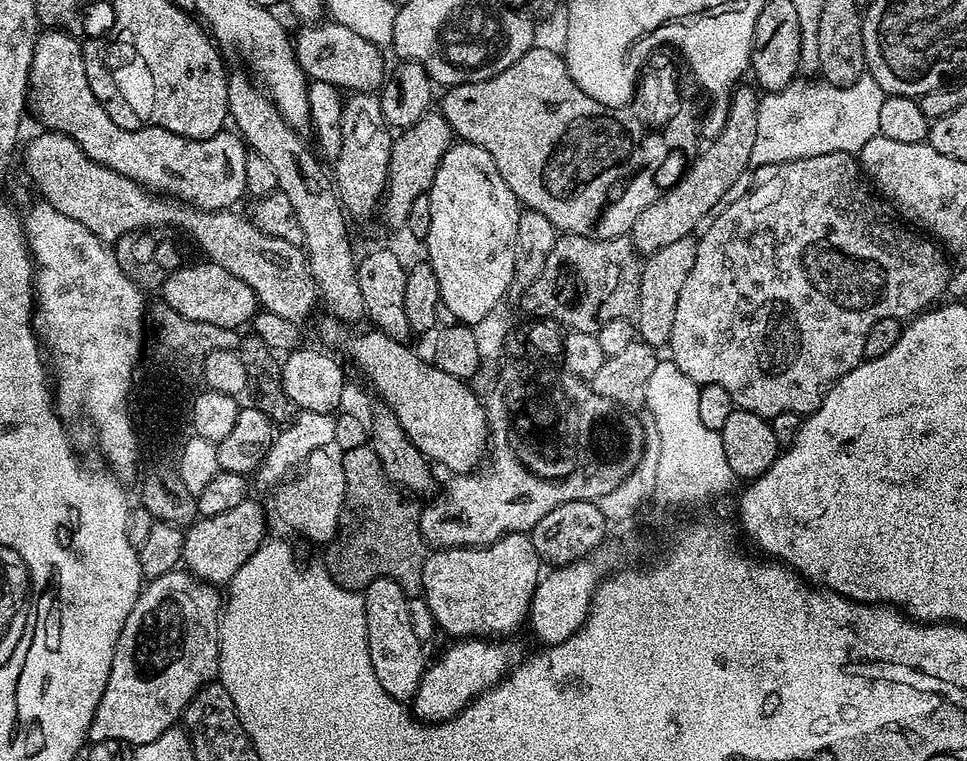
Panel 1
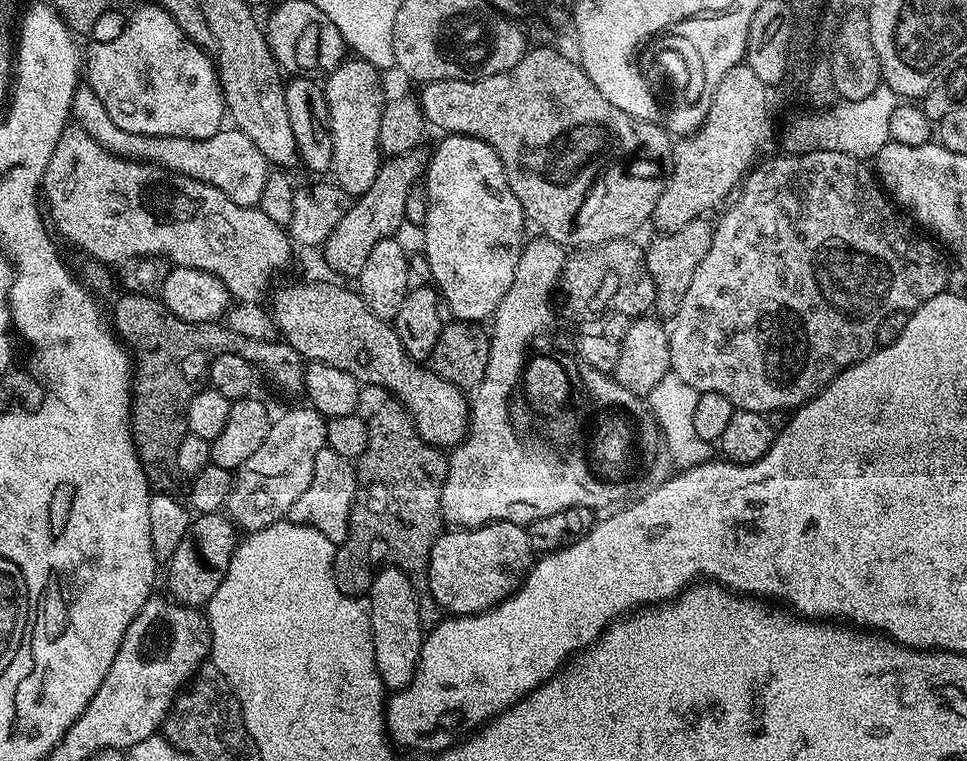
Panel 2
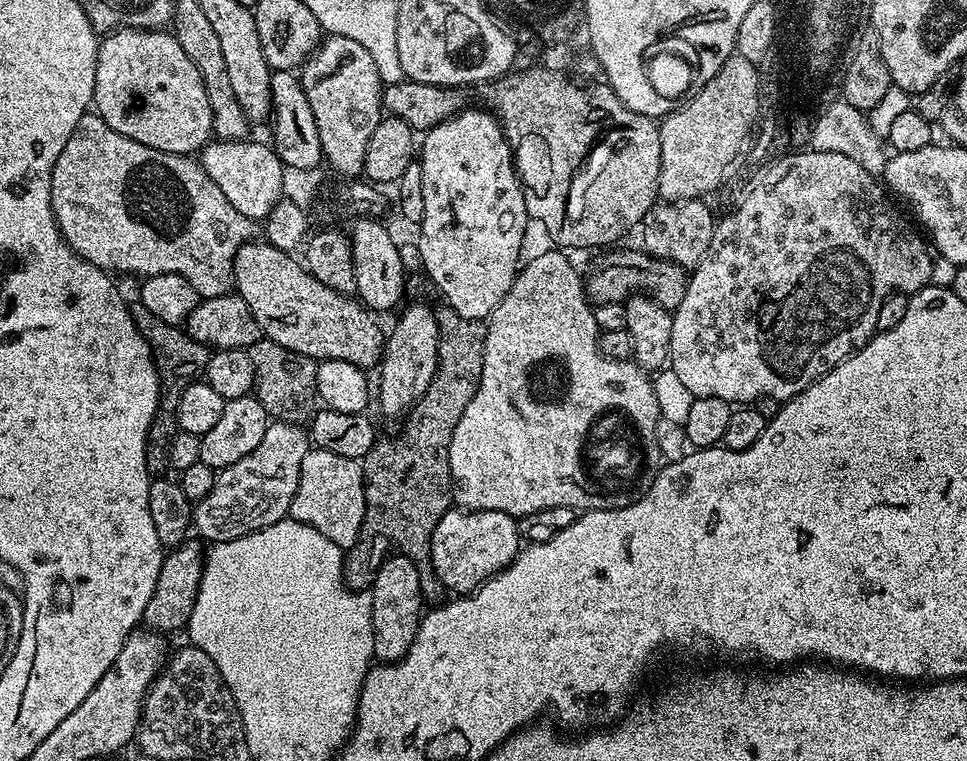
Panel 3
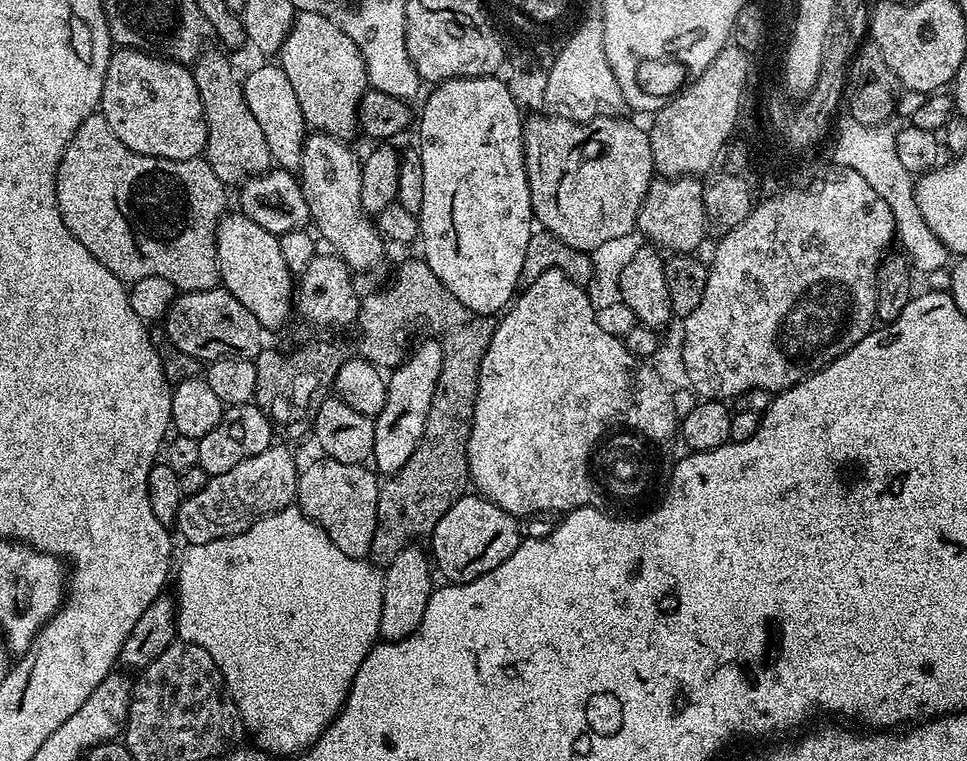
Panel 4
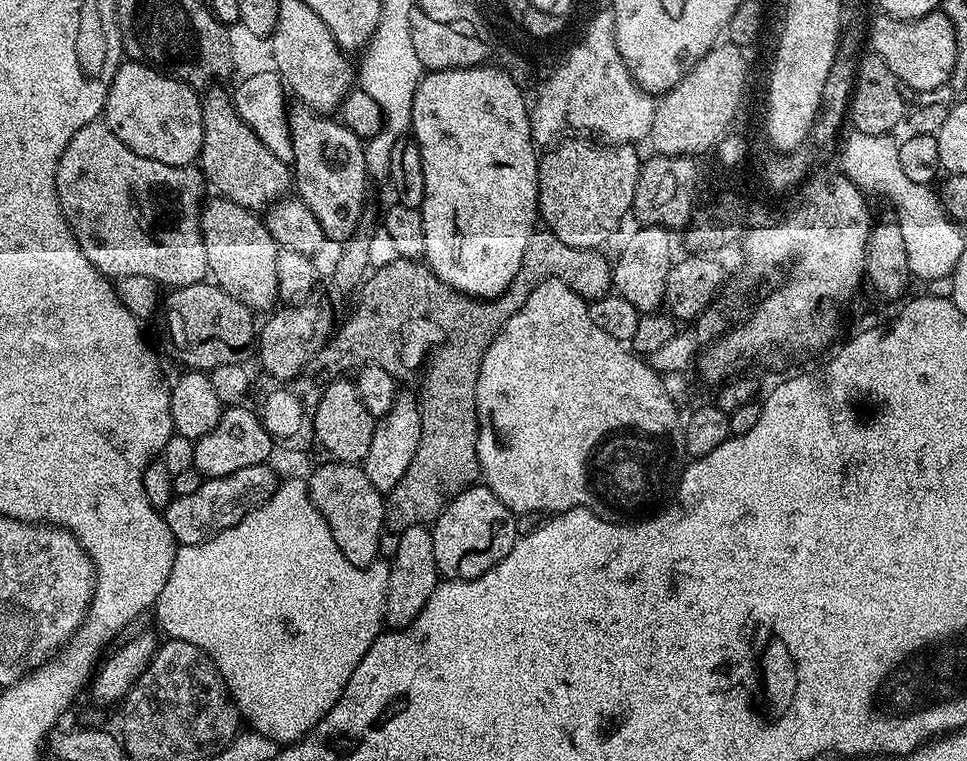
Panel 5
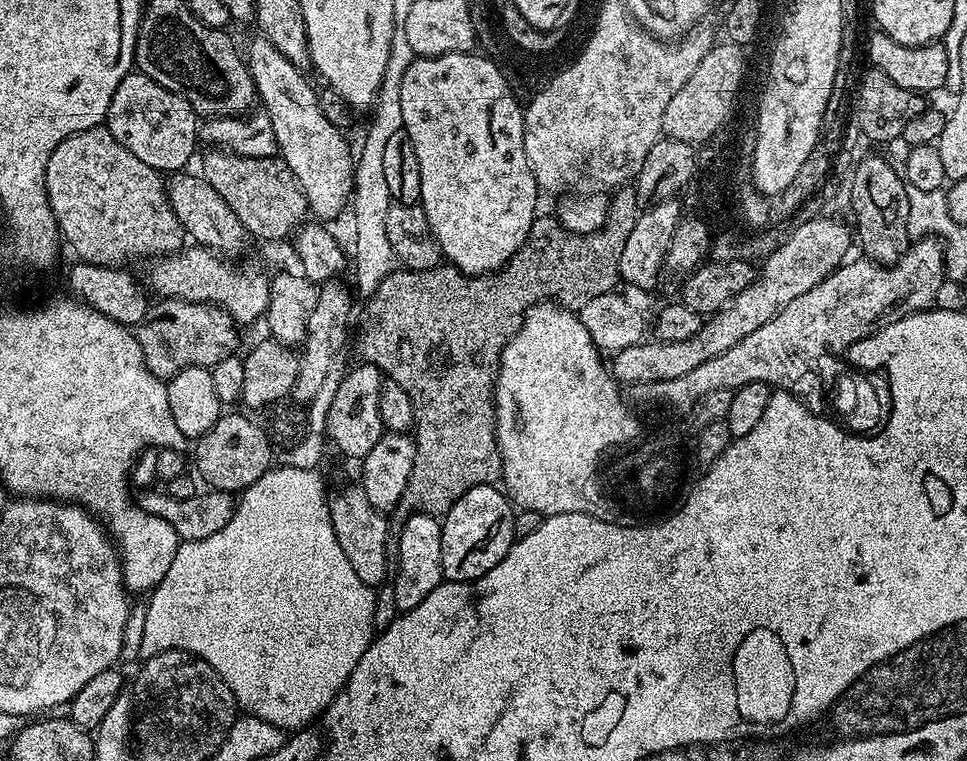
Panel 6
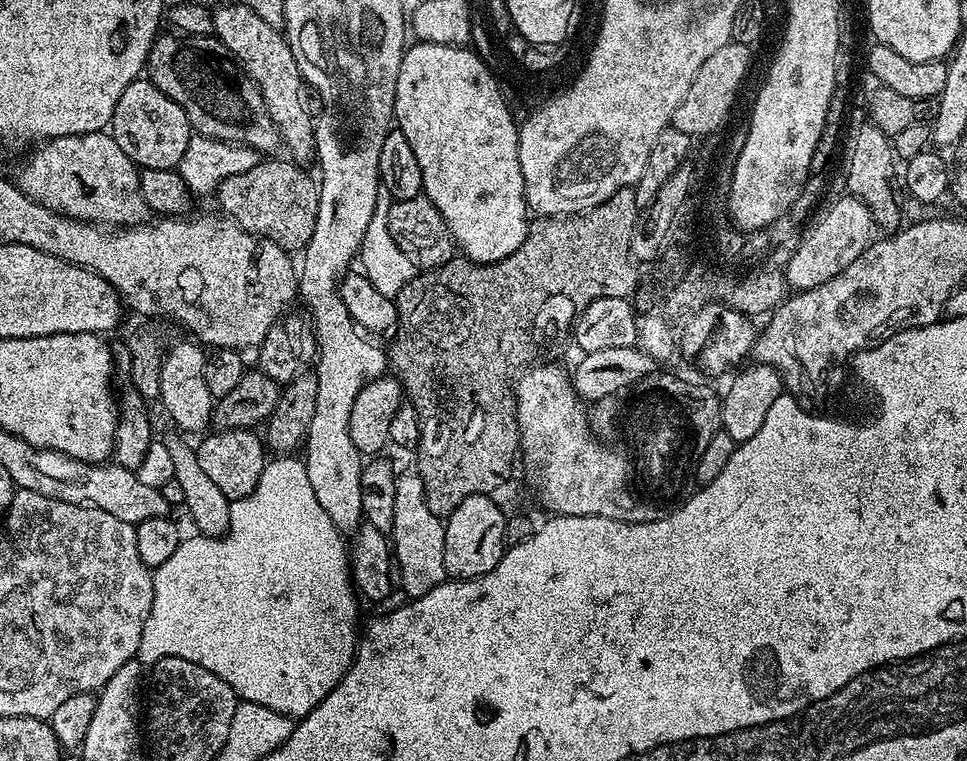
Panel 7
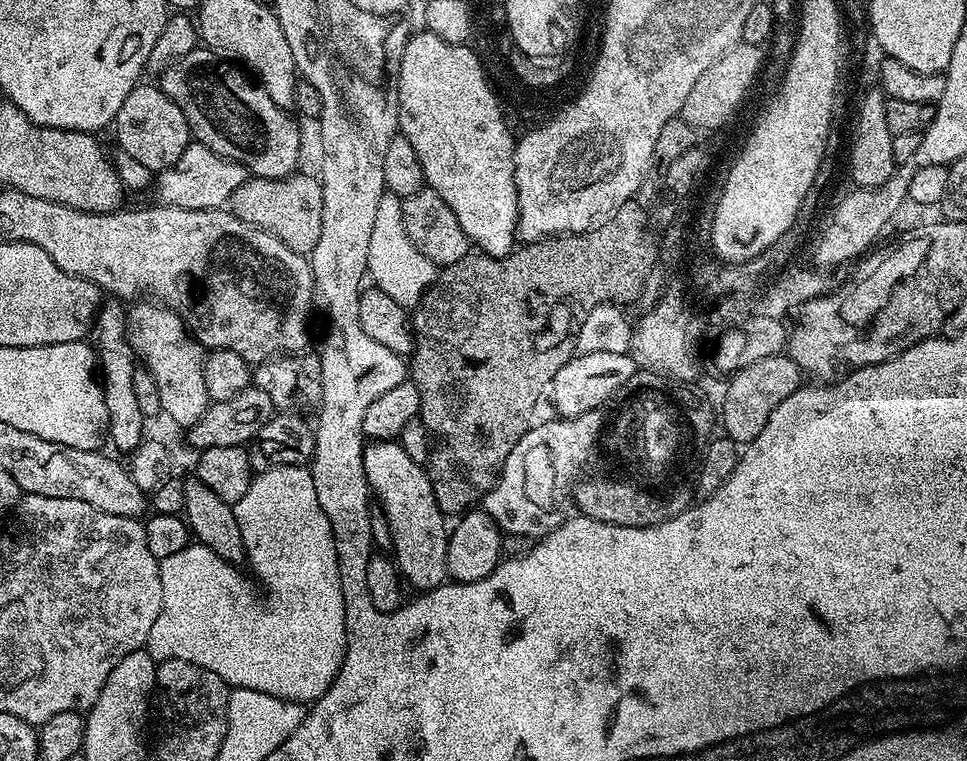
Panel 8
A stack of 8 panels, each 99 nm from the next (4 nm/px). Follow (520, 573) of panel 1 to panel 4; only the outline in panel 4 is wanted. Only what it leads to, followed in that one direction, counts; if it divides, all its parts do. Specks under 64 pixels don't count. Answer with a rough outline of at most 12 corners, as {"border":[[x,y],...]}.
{"border":[[461,496],[430,533],[445,581],[506,562],[522,528],[485,496]]}

